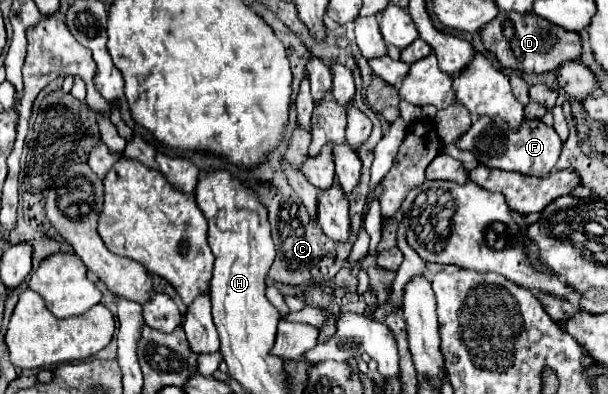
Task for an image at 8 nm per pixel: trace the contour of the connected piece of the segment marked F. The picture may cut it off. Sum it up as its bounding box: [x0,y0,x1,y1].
[455,116,563,176]

